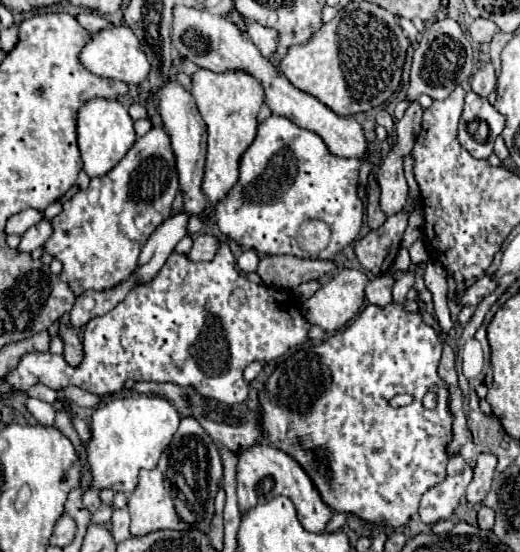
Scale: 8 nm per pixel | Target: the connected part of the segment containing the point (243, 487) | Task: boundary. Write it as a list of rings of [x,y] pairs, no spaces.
[[[255,442],[251,448],[243,450],[237,460],[237,502],[239,502],[239,512],[245,516],[253,506],[265,504],[273,500],[275,496],[287,496],[297,512],[297,518],[301,526],[309,532],[325,532],[325,526],[333,512],[325,506],[321,500],[319,492],[313,488],[313,482],[309,476],[303,472],[303,468],[285,452],[269,446],[267,442]]]

